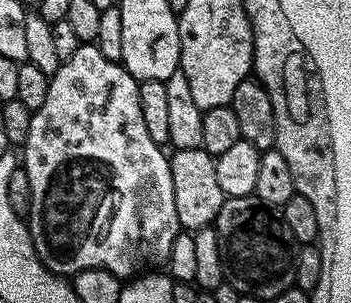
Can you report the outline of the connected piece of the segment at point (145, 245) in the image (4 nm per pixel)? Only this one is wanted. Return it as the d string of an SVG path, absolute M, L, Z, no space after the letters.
M84 42L70 58L61 63L60 69L50 77L50 90L46 93L46 102L32 114L30 134L22 146L22 167L26 170L26 178L30 178L30 210L26 217L26 231L30 234L32 244L36 248L36 257L50 272L65 278L71 278L78 272L91 268L110 270L110 274L121 278L136 278L145 271L147 264L167 265L168 255L174 246L174 238L181 232L178 222L178 210L174 210L174 182L172 181L172 166L169 157L164 156L165 149L150 138L146 130L146 122L142 119L142 106L138 106L139 83L124 69L123 63L106 58L99 44Z

